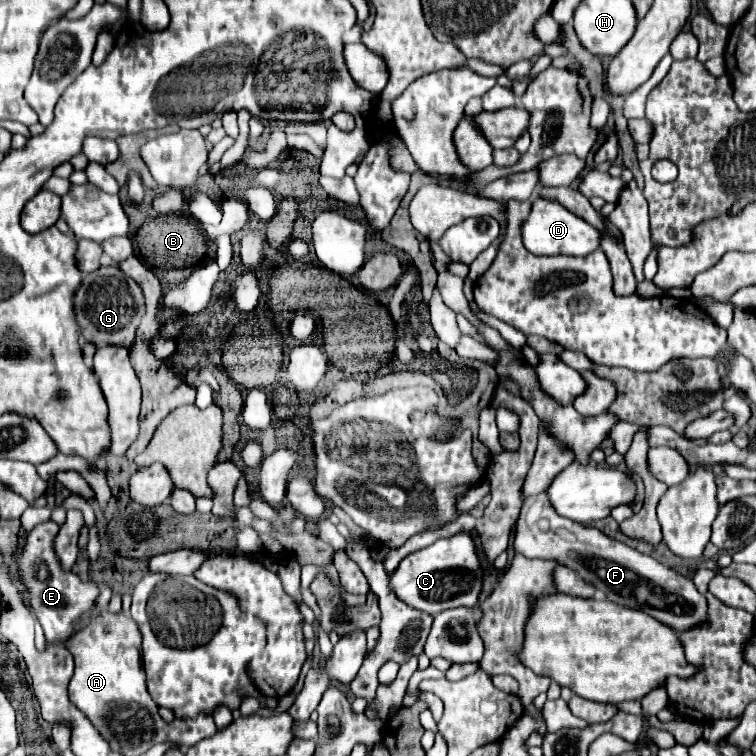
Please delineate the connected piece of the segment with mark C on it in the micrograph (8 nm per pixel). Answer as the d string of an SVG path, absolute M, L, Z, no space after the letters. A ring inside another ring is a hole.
M470 534L440 538L434 544L408 554L394 572L390 572L392 590L408 606L430 612L432 616L458 606L476 606L482 588L482 570Z

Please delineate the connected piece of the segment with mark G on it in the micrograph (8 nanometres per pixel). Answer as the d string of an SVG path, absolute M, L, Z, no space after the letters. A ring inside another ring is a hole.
M102 266L96 272L86 274L84 280L80 282L80 288L74 294L74 300L78 300L74 312L78 316L82 336L88 342L98 344L98 342L106 342L108 340L108 344L120 344L120 346L126 346L126 348L132 346L134 336L136 336L136 328L140 324L140 318L144 316L144 298L142 298L142 292L140 292L138 284L136 282L128 282L128 280L132 280L132 278L122 274L116 266Z

